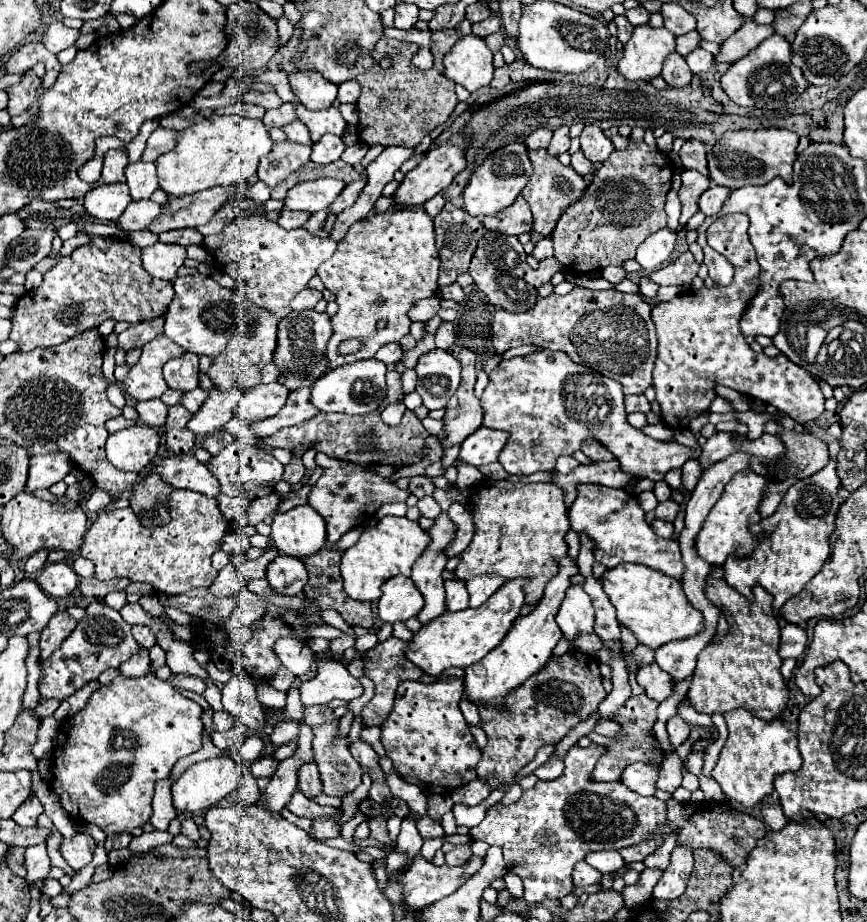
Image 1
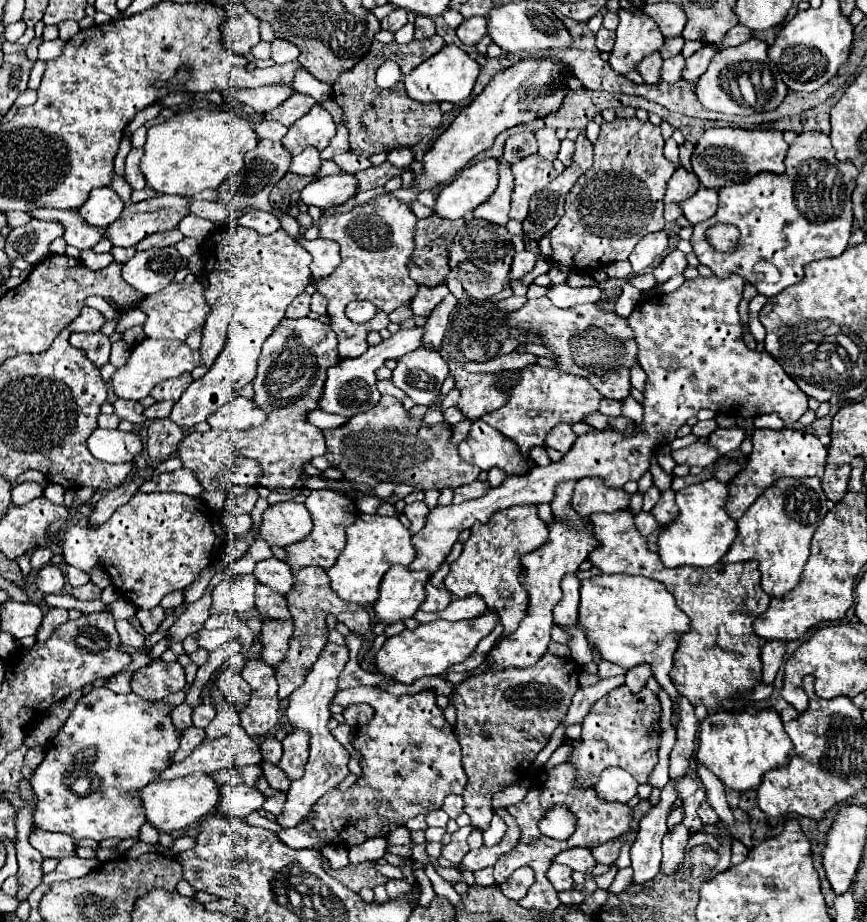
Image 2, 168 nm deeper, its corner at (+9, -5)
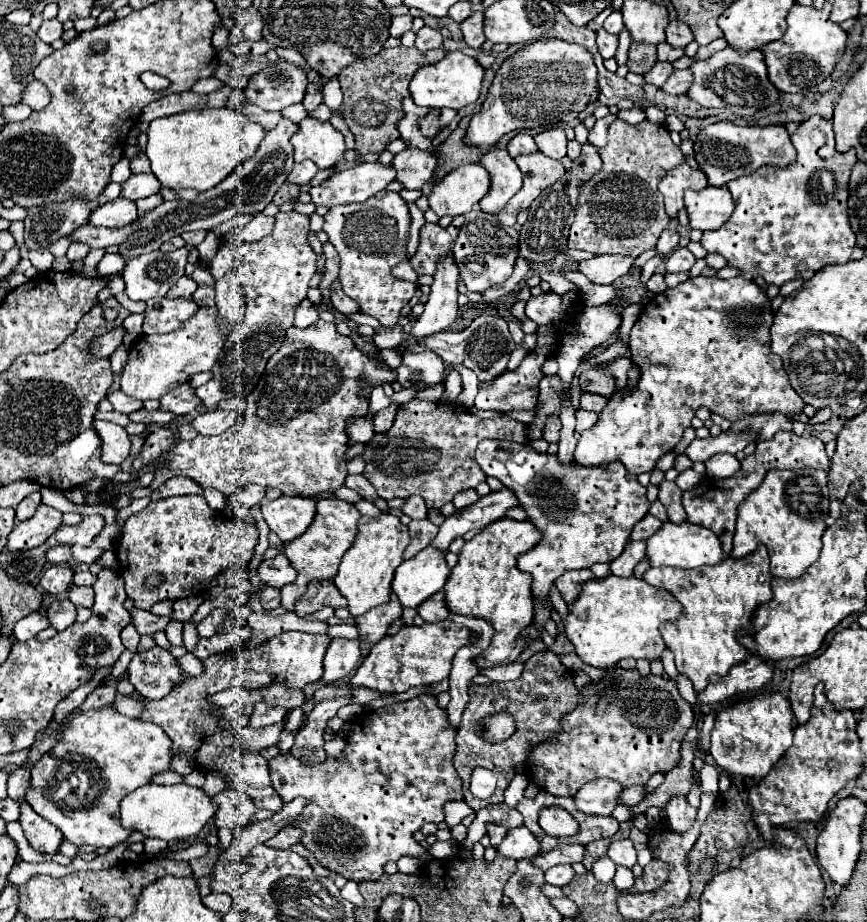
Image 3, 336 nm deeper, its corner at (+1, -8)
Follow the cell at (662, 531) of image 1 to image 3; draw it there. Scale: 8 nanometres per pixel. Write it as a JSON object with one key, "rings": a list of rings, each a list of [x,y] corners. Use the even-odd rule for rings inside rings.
{"rings":[[[651,513],[649,515],[645,515],[635,527],[633,527],[633,531],[631,531],[631,539],[633,541],[639,541],[639,539],[649,539],[659,527],[661,527],[663,523],[659,521],[659,519],[655,519]]]}

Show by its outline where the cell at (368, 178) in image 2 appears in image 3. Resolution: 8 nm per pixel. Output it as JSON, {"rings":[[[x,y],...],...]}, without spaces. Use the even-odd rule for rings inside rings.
{"rings":[[[411,147],[395,155],[393,167],[397,169],[397,181],[401,181],[405,189],[421,189],[423,183],[433,181],[437,155],[433,151],[421,151],[417,147]]]}

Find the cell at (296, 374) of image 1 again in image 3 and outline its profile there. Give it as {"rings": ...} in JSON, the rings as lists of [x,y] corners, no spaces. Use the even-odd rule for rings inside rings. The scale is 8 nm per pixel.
{"rings":[[[317,321],[311,327],[287,329],[287,337],[281,349],[269,359],[267,369],[255,389],[241,397],[245,401],[245,411],[237,423],[217,437],[197,435],[191,441],[177,441],[171,451],[165,453],[155,469],[155,479],[149,485],[153,491],[167,479],[183,475],[197,481],[203,489],[213,487],[231,497],[235,491],[249,483],[261,487],[277,487],[289,497],[315,497],[321,493],[333,493],[343,487],[347,477],[345,451],[349,447],[349,435],[345,433],[347,421],[353,417],[371,417],[369,395],[359,395],[359,379],[369,379],[373,387],[397,381],[395,369],[383,369],[373,357],[357,349],[351,337],[337,333],[335,323]]]}

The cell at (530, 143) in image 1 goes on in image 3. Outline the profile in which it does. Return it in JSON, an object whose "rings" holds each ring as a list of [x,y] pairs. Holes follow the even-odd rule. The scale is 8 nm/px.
{"rings":[[[519,133],[519,135],[515,135],[515,137],[509,141],[507,151],[509,151],[509,155],[513,157],[513,155],[521,155],[521,153],[537,151],[537,147],[535,147],[535,141],[533,141],[531,135],[523,135],[523,133]]]}

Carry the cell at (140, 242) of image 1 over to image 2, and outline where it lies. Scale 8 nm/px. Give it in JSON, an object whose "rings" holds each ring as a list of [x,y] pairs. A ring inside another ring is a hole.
{"rings":[[[113,246],[111,248],[111,254],[113,254],[113,258],[117,260],[117,262],[129,262],[133,256],[135,256],[135,248],[117,248],[117,246]]]}

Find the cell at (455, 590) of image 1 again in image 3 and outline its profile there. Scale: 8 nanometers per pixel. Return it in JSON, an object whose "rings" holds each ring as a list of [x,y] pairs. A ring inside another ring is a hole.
{"rings":[[[439,591],[437,595],[431,595],[431,599],[427,599],[425,603],[421,603],[417,607],[417,613],[423,617],[423,621],[445,621],[449,617],[449,609],[445,605],[445,593]]]}

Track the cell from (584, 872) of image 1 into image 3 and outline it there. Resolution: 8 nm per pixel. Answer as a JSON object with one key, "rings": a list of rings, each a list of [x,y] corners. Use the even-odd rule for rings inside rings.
{"rings":[[[555,865],[545,873],[545,881],[555,887],[563,887],[573,879],[573,875],[575,875],[575,871],[571,865]]]}

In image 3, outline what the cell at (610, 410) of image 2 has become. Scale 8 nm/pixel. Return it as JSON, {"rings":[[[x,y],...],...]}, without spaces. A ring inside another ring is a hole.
{"rings":[[[581,393],[581,399],[579,399],[579,407],[581,409],[587,409],[587,411],[603,411],[603,407],[607,405],[607,399],[601,397],[601,395],[595,395],[595,393]]]}

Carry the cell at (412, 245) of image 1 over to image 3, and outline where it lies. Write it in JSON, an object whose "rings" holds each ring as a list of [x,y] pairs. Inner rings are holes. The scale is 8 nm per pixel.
{"rings":[[[379,191],[363,203],[331,207],[331,211],[325,215],[323,231],[329,235],[331,245],[339,253],[339,281],[345,295],[357,301],[363,313],[375,317],[381,325],[397,323],[401,309],[417,291],[415,283],[401,281],[391,275],[391,269],[405,259],[409,241],[409,209],[401,195]]]}

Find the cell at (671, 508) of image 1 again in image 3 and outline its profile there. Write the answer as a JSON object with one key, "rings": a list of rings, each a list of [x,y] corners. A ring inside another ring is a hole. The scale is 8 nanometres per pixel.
{"rings":[[[663,479],[659,485],[659,501],[665,505],[667,513],[669,513],[669,521],[673,523],[681,523],[687,519],[685,509],[681,505],[681,489],[675,485],[675,481],[667,481]]]}

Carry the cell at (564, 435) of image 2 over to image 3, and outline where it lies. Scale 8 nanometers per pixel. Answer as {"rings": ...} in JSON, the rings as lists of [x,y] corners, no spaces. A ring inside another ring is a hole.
{"rings":[[[549,415],[547,423],[545,423],[545,427],[543,427],[543,439],[549,441],[549,443],[557,443],[557,441],[559,441],[559,429],[561,429],[559,417]]]}

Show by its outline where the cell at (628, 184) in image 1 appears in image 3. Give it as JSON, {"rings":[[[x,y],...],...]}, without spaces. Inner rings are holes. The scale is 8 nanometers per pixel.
{"rings":[[[617,119],[609,127],[607,145],[599,149],[599,155],[603,167],[581,187],[567,247],[595,255],[621,253],[639,257],[643,251],[655,247],[661,231],[669,227],[669,215],[665,213],[657,183],[665,171],[685,161],[683,153],[671,141],[665,125],[647,119],[629,125]]]}

